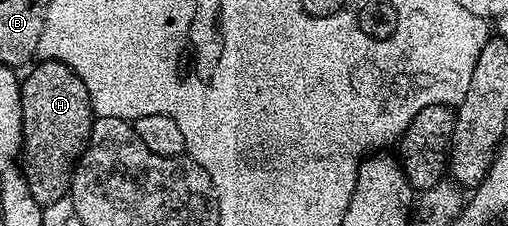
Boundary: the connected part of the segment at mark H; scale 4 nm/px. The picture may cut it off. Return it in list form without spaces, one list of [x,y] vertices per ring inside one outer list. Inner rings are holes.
[[[41,60],[29,72],[21,78],[23,173],[31,196],[44,207],[68,195],[73,169],[89,143],[95,115],[87,84],[67,64]]]

